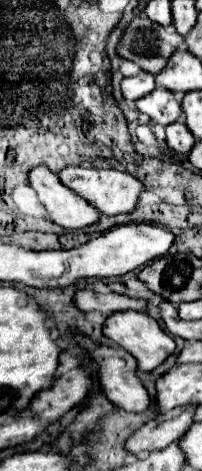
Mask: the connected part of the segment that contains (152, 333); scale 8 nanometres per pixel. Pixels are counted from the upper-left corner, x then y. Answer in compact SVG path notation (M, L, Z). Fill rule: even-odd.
M124 310L124 312L114 312L112 316L106 318L102 332L106 338L110 338L112 342L116 342L118 346L122 346L126 352L130 352L136 362L138 362L138 370L140 372L148 372L154 370L158 364L162 364L176 348L174 340L160 328L160 324L146 316L144 312L134 312L134 310Z

